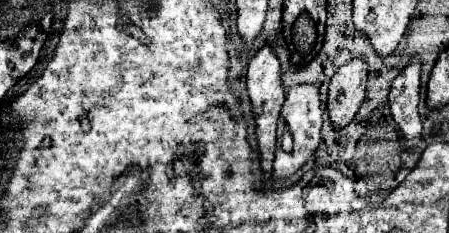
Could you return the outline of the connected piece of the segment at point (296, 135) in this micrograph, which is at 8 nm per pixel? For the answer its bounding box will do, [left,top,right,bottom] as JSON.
[274,86,322,180]

